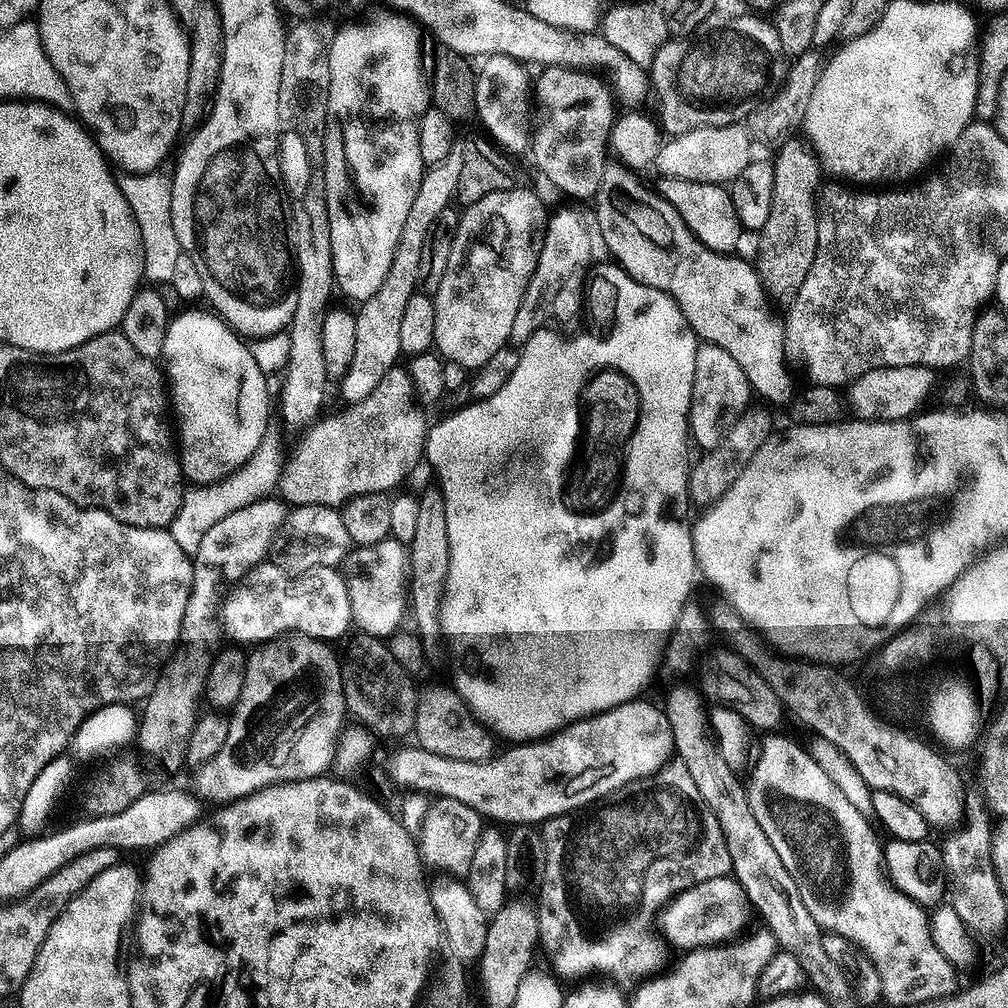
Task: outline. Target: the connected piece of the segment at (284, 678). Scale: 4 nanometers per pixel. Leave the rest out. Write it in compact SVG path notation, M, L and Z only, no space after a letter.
M285 634L276 637L275 640L265 640L257 644L247 653L248 665L246 666L246 678L242 682L242 694L238 694L238 702L235 708L231 709L227 717L228 729L226 730L226 742L222 742L222 750L210 758L195 773L195 791L205 799L212 798L216 804L227 804L235 800L241 800L244 796L268 788L271 784L283 784L286 780L313 780L316 776L323 776L328 772L332 759L338 756L338 741L341 739L340 727L346 721L346 709L344 706L344 687L342 686L342 670L340 669L341 657L335 652L331 643L323 640L316 640L313 636L302 636L299 634Z

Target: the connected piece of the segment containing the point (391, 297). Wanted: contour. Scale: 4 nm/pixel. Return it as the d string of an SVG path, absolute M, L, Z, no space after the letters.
M453 150L446 154L446 158L442 158L442 162L431 165L424 173L418 186L418 194L414 194L414 202L410 202L410 218L406 218L406 226L402 228L402 238L394 252L390 274L386 276L382 290L374 298L363 301L359 305L360 312L355 313L354 354L349 368L338 380L340 396L345 400L345 405L358 404L374 394L374 386L378 386L378 382L386 378L391 368L397 367L399 360L396 359L401 359L401 323L406 302L410 302L413 292L417 291L421 283L430 237L441 223L440 215L447 210L448 203L453 203L461 170L462 154L460 150Z

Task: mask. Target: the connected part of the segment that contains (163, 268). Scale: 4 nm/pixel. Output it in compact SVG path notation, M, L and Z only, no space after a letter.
M159 171L124 174L118 180L121 194L138 222L138 230L142 238L142 250L144 251L143 279L156 286L172 279L174 265L176 265L181 252L178 234L174 234L174 222L170 214L172 185L167 175L160 175Z

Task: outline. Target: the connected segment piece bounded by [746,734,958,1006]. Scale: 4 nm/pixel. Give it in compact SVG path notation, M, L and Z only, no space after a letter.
M780 734L765 735L764 741L759 741L758 751L754 756L754 763L751 765L752 777L746 780L747 794L749 798L750 810L754 812L754 817L758 820L758 825L762 826L763 833L770 840L771 846L778 852L778 857L782 860L782 865L790 872L796 880L797 888L801 894L801 900L805 904L806 910L810 912L810 917L823 929L825 933L837 932L842 938L846 938L855 944L861 951L867 953L872 961L876 963L880 977L882 978L882 988L884 990L883 999L889 1000L892 1004L916 1004L923 1005L925 1000L939 1000L942 996L951 996L957 991L956 972L953 961L947 960L934 946L934 938L928 929L929 913L925 905L914 902L909 896L902 894L893 888L892 881L888 879L884 871L884 853L882 851L882 840L876 837L877 829L867 824L866 816L854 806L854 802L846 798L838 786L830 780L830 775L826 774L816 758L812 756L807 747L803 748L800 744L795 744L788 736L778 736Z

